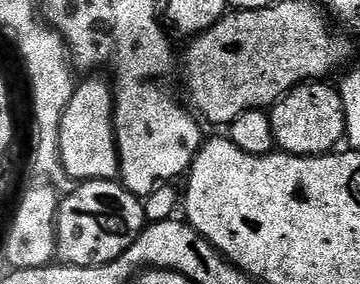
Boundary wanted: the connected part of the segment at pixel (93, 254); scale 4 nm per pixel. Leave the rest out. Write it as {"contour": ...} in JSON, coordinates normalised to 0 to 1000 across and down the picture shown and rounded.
{"contour":[[[242,634],[158,725],[158,901],[167,926],[286,937],[342,894],[403,806],[408,764],[389,701],[325,634]]]}

